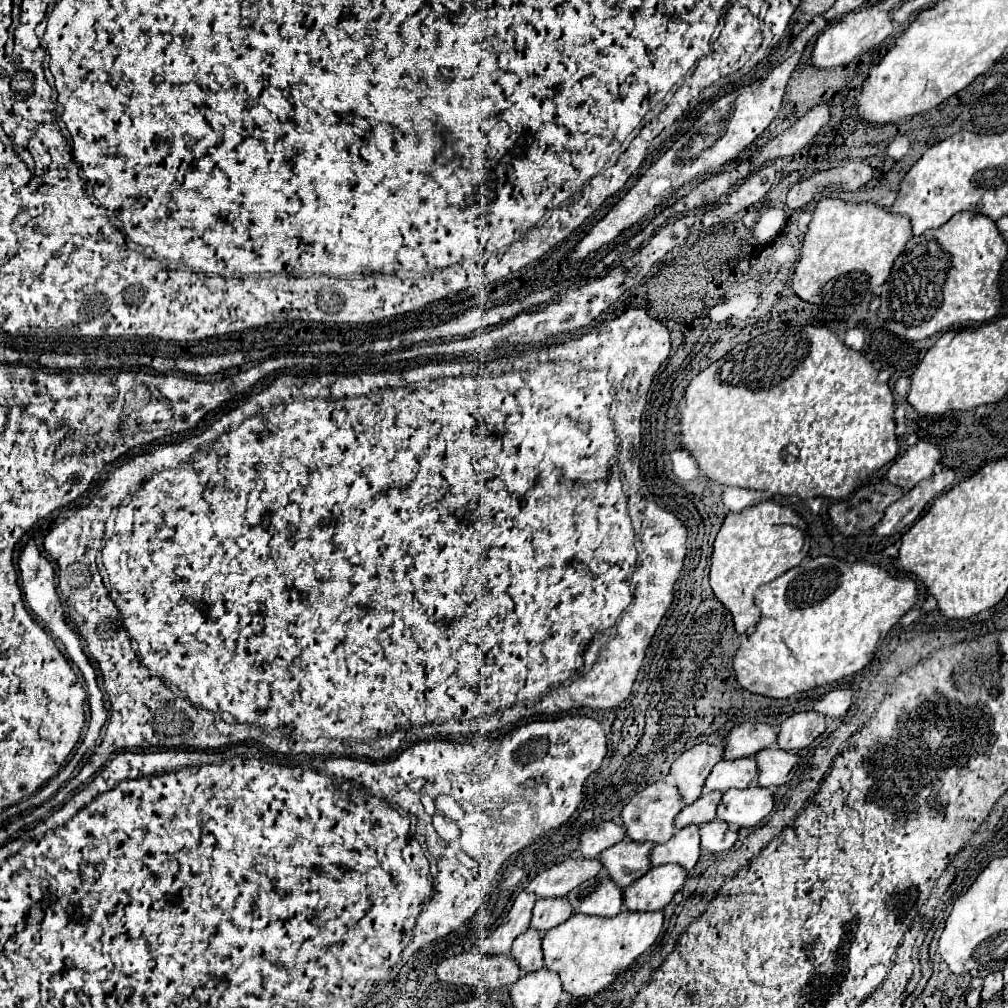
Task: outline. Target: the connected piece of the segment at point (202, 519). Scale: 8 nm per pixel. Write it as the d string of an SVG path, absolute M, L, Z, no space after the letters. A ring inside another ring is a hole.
M629 308L621 316L617 316L615 320L605 322L597 330L593 330L593 332L579 338L581 330L583 328L573 328L569 332L557 332L557 334L547 336L545 340L537 340L537 342L521 342L521 336L519 336L519 338L513 338L509 342L497 342L497 346L493 350L465 352L465 354L445 354L445 352L441 352L441 348L445 350L445 346L449 346L451 342L459 342L459 340L421 344L421 346L409 348L409 352L407 352L407 356L419 358L419 364L413 366L411 370L403 370L403 372L351 374L351 376L321 374L319 372L319 376L305 376L305 378L291 376L291 374L281 374L277 380L275 380L275 372L269 372L269 374L265 374L267 382L263 378L259 378L255 384L267 386L267 384L273 382L271 386L267 386L259 394L249 396L243 406L237 406L235 410L225 414L221 420L217 420L203 434L191 437L185 436L185 432L175 432L175 434L157 438L153 442L145 442L145 444L135 446L133 452L140 455L134 456L135 458L132 457L125 464L119 465L117 463L117 467L114 462L107 464L93 479L100 480L101 487L92 497L92 500L87 503L87 506L77 510L73 508L74 513L58 525L56 525L55 519L46 521L48 522L46 529L38 530L39 534L45 534L43 540L45 552L59 566L59 588L61 588L61 594L63 594L63 606L69 614L69 622L85 638L91 656L97 660L99 670L103 674L103 686L105 686L105 692L107 692L109 702L111 702L109 722L107 722L103 742L99 744L99 748L93 750L87 764L81 766L81 770L75 778L75 780L79 780L79 786L85 784L93 774L97 774L99 768L107 760L111 760L113 754L125 752L125 750L127 752L131 752L131 750L147 752L147 750L159 748L163 744L163 740L165 740L165 748L181 748L181 750L187 750L187 748L189 750L195 750L195 748L217 750L221 746L235 744L235 742L259 742L259 744L265 744L269 750L289 754L289 756L297 756L297 754L315 754L315 756L353 754L355 748L363 744L363 756L365 758L383 760L383 758L389 758L395 752L407 748L409 744L413 744L413 740L423 742L423 740L433 740L433 738L457 738L457 742L475 742L475 738L479 740L479 738L485 738L485 736L497 738L489 736L489 734L503 736L499 735L499 732L505 732L507 728L527 720L529 716L567 714L567 712L573 712L573 710L611 710L611 708L617 708L623 700L627 700L629 694L631 694L633 682L637 678L637 672L641 668L641 662L645 658L645 650L647 650L661 618L665 616L665 612L667 612L667 608L673 600L673 584L675 584L675 580L677 580L677 576L683 568L685 542L687 542L687 530L681 524L681 520L655 504L653 495L648 488L642 488L644 485L640 474L640 462L631 462L633 443L641 442L641 412L647 404L647 392L645 394L643 392L635 394L629 386L651 386L651 380L653 380L655 372L659 370L659 366L667 360L667 356L671 352L671 342L669 342L667 326L661 324L659 320L651 318L645 308ZM221 628L225 630L225 636L227 636L225 642L223 642L223 638L219 638ZM231 634L235 634L235 642L229 640Z

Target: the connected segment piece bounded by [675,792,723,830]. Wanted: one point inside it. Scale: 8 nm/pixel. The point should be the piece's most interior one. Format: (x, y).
(703, 810)

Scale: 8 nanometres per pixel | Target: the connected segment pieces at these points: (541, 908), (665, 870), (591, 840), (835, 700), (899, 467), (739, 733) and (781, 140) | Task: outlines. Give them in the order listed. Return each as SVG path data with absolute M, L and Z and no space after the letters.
M549 898L549 900L537 900L535 908L533 908L533 920L531 920L531 928L547 932L551 928L555 928L557 924L565 922L569 916L573 914L571 904L567 902L567 898Z
M677 864L653 866L635 884L629 884L623 892L623 906L627 910L663 910L675 892L683 890L687 870Z
M604 821L597 828L583 832L579 850L581 850L583 858L597 858L605 848L621 842L624 838L625 829L623 826L612 821Z
M831 690L817 704L815 710L825 716L843 716L853 702L853 690Z
M917 442L907 452L897 458L887 470L887 480L903 490L911 490L917 482L929 478L933 474L935 464L939 462L939 448L929 442Z
M745 722L735 726L727 736L727 750L725 760L737 760L745 758L747 754L753 756L763 748L769 748L777 742L777 728L769 724L753 724Z
M819 104L819 106L811 108L791 128L787 128L785 132L775 136L771 142L767 142L761 148L763 160L767 162L767 160L779 158L779 156L793 156L803 146L807 146L813 140L813 136L819 132L819 128L825 126L827 122L829 122L829 106L827 104Z

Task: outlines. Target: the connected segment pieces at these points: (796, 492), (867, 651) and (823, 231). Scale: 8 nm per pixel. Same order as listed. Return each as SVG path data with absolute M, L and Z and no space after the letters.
M789 326L789 328L779 328L779 330L771 330L767 334L759 334L759 336L751 338L749 342L735 346L723 360L717 360L715 364L707 366L701 374L697 374L689 382L689 386L685 388L683 400L685 400L683 408L677 414L679 416L679 424L681 424L681 430L679 430L681 446L685 450L689 450L689 454L695 458L699 470L711 482L717 482L717 484L723 484L723 486L765 490L765 492L771 492L771 494L797 496L797 498L803 498L803 500L805 498L815 498L815 496L843 500L843 498L849 498L855 490L859 490L859 486L863 486L867 482L865 478L869 478L873 470L887 466L897 456L897 438L893 434L893 430L895 430L895 420L893 420L895 404L893 404L893 394L891 394L889 386L877 382L877 370L871 366L871 362L865 360L865 356L861 352L855 352L855 350L847 348L825 326Z
M819 556L791 568L777 580L763 584L755 594L761 618L755 632L741 642L733 656L735 680L751 694L767 698L789 698L817 686L831 684L869 664L877 646L885 640L899 618L915 606L919 598L917 586L907 576L889 576L883 568L869 562L845 564L837 558Z
M825 198L817 204L813 220L807 226L791 288L801 300L811 304L859 304L869 290L885 282L893 260L911 236L911 224L899 214L891 214L871 202L847 204Z

